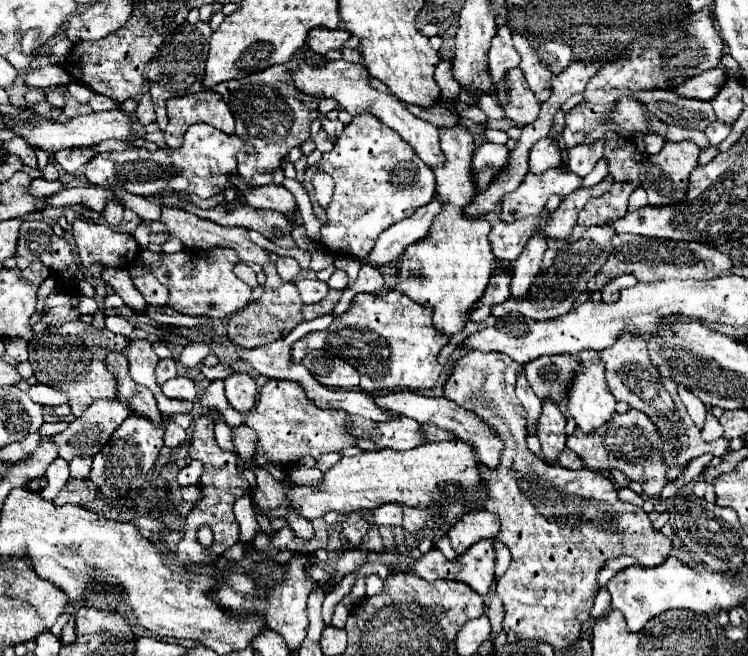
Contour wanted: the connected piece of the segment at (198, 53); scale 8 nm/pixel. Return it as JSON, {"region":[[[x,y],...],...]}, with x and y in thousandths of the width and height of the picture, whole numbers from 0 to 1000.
{"region":[[[265,32],[259,38],[243,35],[227,56],[222,56],[222,63],[217,63],[211,81],[201,93],[195,117],[201,127],[201,145],[206,154],[209,184],[217,200],[225,188],[225,175],[222,175],[222,163],[219,163],[222,154],[227,148],[238,148],[251,139],[270,139],[270,117],[273,117],[281,53],[283,53],[283,44],[281,44],[281,35],[275,35],[275,32]]]}

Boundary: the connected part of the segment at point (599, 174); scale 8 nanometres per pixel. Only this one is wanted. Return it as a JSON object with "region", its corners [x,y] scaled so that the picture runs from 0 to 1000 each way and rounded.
{"region":[[[805,239],[805,242],[797,248],[797,255],[778,273],[778,285],[791,285],[791,282],[797,282],[799,276],[805,276],[810,267],[813,267],[813,255],[810,255],[810,242]]]}

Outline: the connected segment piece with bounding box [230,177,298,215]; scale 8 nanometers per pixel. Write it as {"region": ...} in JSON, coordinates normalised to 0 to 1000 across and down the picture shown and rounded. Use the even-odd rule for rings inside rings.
{"region":[[[310,270],[307,279],[313,285],[318,285],[321,291],[326,291],[329,297],[329,309],[342,316],[342,319],[361,319],[361,322],[374,322],[374,325],[396,325],[398,313],[390,300],[388,291],[382,291],[374,282],[353,282],[353,285],[342,285],[342,288],[332,288],[329,279],[321,270]]]}

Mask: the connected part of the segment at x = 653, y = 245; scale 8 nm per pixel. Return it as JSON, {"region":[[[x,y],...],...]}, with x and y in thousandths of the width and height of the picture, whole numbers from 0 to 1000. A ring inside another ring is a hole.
{"region":[[[832,355],[821,361],[821,377],[816,395],[802,410],[802,416],[789,428],[786,444],[805,441],[813,422],[826,422],[832,416],[845,416],[853,428],[882,428],[882,425],[955,425],[979,410],[973,389],[963,386],[952,373],[941,370],[917,370],[917,367],[890,367],[890,364],[866,364],[858,358]]]}

